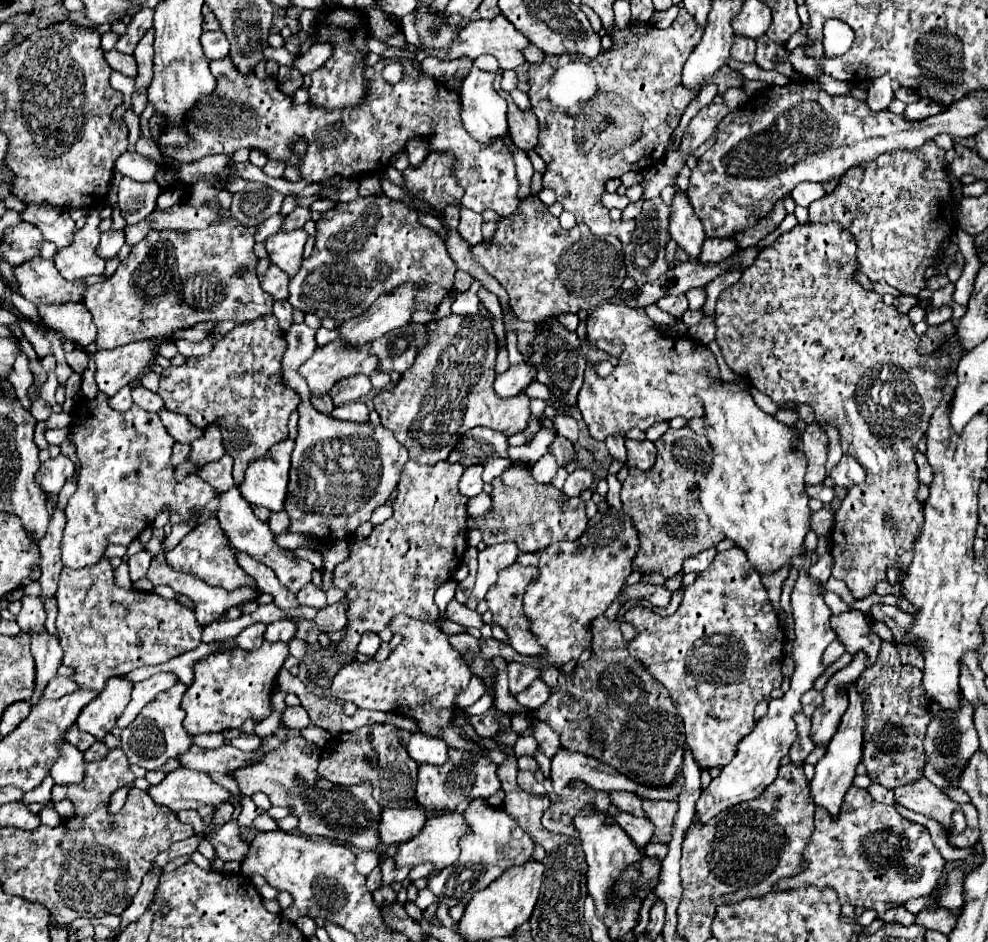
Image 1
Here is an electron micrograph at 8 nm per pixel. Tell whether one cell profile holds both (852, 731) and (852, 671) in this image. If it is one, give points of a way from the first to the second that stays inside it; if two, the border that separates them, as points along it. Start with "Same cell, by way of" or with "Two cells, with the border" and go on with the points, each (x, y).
Two cells, with the border (827, 745), (836, 735), (841, 717), (847, 710), (849, 704), (847, 687), (857, 683)

